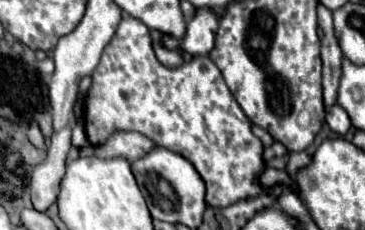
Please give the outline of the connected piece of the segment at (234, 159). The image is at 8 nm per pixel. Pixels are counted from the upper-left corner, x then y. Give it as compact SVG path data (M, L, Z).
M125 17L109 45L103 49L101 61L93 71L93 85L89 87L85 99L85 131L90 143L105 143L107 135L113 131L139 131L149 137L155 145L171 149L183 155L193 163L195 171L205 183L205 201L207 207L227 207L241 199L251 199L267 193L271 187L263 187L255 183L255 179L263 173L263 143L251 131L251 121L241 111L227 83L223 81L219 69L209 57L193 57L191 61L179 67L163 65L155 51L149 27L139 19Z

